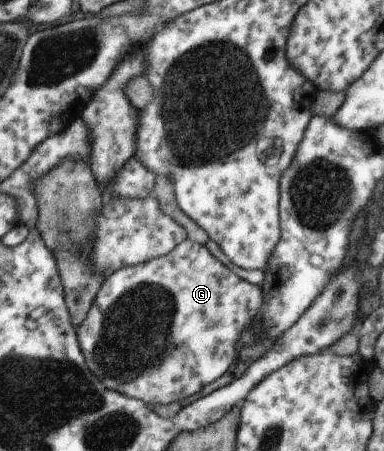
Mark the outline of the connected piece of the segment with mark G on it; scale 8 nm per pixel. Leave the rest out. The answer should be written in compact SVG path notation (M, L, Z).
M186 239L165 256L160 256L141 264L120 268L112 275L106 276L95 295L92 307L88 310L83 322L75 330L77 331L76 335L86 367L109 390L140 399L146 405L168 405L185 397L193 396L204 386L212 383L215 379L224 375L225 371L228 371L231 363L238 359L238 350L235 349L235 343L239 342L239 339L243 337L243 331L248 326L251 326L253 319L259 314L259 309L263 304L262 296L263 293L258 286L252 285L249 281L236 275L228 266L216 259L206 245Z

